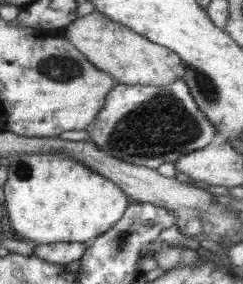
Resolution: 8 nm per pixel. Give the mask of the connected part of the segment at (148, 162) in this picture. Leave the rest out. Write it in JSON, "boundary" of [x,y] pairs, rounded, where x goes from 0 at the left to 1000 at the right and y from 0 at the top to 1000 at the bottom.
{"boundary":[[[745,278],[687,303],[490,296],[490,310],[457,324],[457,352],[440,352],[424,408],[407,408],[374,451],[350,447],[346,461],[383,507],[457,549],[642,595],[868,507],[897,451],[815,377],[778,306]]]}

